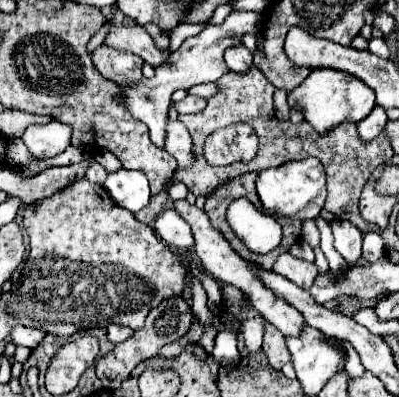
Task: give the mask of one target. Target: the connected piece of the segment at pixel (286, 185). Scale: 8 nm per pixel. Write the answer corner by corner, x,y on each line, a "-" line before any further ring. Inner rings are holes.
307,157
301,161
291,161
267,171
261,171
257,177
257,193
263,207
271,213
295,219
315,219
323,209
327,191
325,191
325,171
319,159

